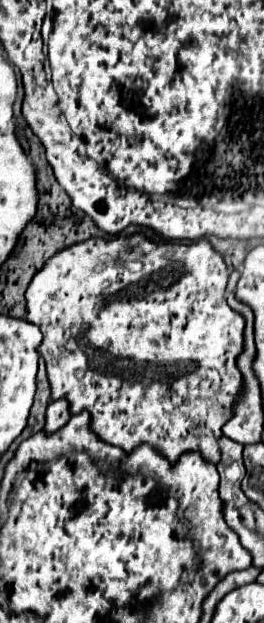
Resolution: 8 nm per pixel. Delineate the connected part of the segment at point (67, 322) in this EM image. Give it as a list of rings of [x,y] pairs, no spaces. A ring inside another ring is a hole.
[[[143,235],[133,237],[119,237],[113,241],[103,239],[89,239],[85,243],[77,243],[65,251],[59,251],[49,263],[33,277],[25,297],[27,297],[27,319],[31,323],[37,323],[43,341],[39,355],[47,363],[47,377],[51,383],[51,397],[61,399],[67,397],[71,405],[71,413],[79,413],[87,409],[91,413],[91,427],[93,431],[107,443],[117,445],[125,449],[127,453],[133,451],[141,443],[149,443],[157,447],[171,463],[179,459],[183,451],[201,451],[205,459],[211,459],[211,463],[219,463],[219,447],[217,439],[221,437],[221,427],[225,419],[229,419],[229,407],[233,407],[233,399],[237,397],[237,391],[241,391],[241,373],[237,371],[237,355],[243,349],[243,327],[245,321],[239,313],[235,313],[223,293],[227,285],[227,267],[223,263],[223,257],[213,251],[207,239],[199,239],[195,243],[153,243]],[[141,265],[141,271],[131,271],[129,267]]]

